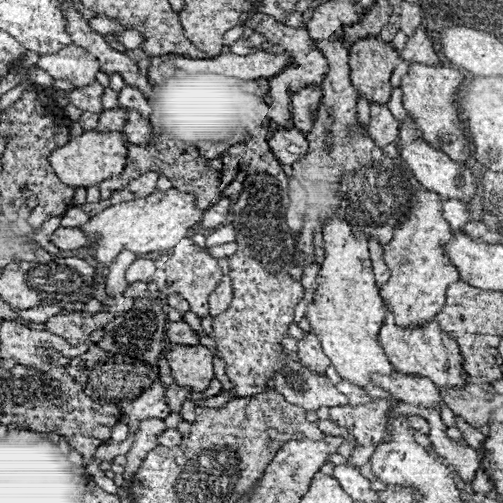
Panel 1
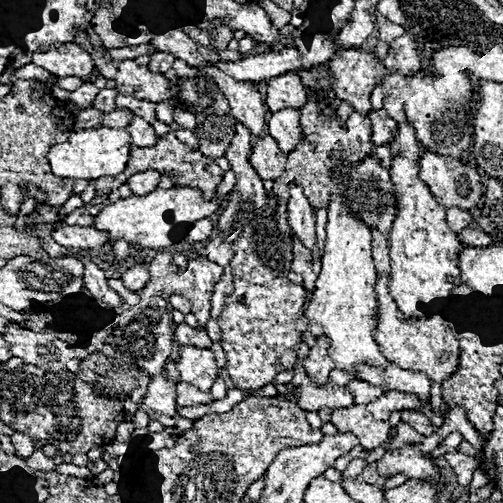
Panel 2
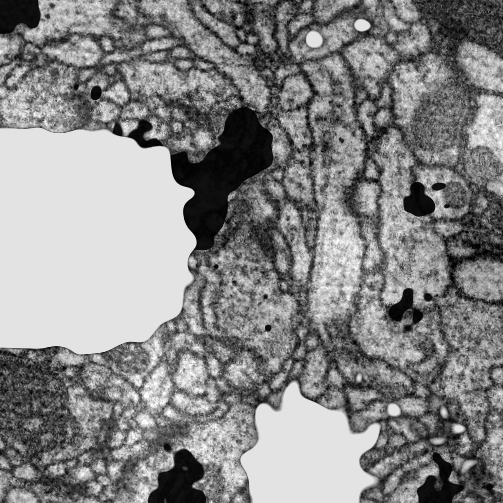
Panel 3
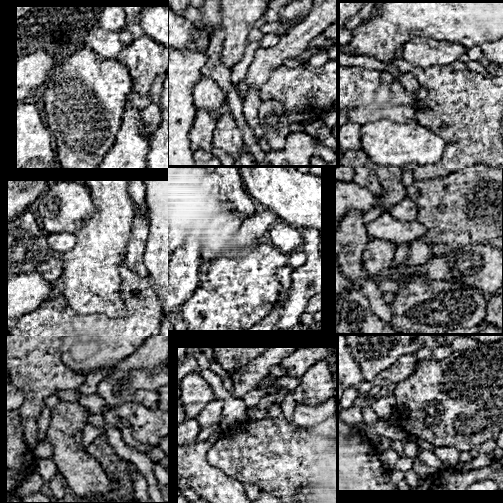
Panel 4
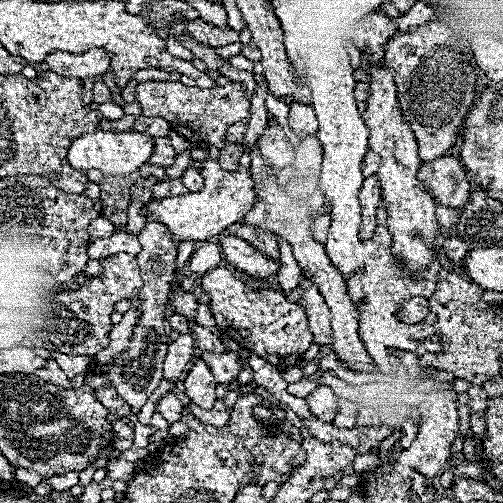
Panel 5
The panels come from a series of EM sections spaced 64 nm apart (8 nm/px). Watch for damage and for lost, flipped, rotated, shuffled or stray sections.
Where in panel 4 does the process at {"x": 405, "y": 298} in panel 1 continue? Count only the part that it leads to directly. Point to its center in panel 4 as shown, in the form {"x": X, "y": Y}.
{"x": 91, "y": 277}

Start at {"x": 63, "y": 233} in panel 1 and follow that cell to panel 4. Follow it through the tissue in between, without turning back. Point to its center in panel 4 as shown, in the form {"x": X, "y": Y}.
{"x": 385, "y": 228}

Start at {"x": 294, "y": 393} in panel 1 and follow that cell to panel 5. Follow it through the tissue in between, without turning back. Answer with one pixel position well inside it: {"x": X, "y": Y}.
{"x": 347, "y": 411}

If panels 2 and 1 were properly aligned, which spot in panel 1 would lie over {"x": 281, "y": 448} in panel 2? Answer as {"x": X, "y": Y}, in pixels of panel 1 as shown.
{"x": 279, "y": 446}

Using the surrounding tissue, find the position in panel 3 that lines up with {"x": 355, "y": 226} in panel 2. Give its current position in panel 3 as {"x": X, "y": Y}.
{"x": 345, "y": 233}

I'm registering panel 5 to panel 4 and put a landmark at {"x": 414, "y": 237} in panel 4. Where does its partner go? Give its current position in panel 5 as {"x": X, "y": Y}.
{"x": 90, "y": 255}

